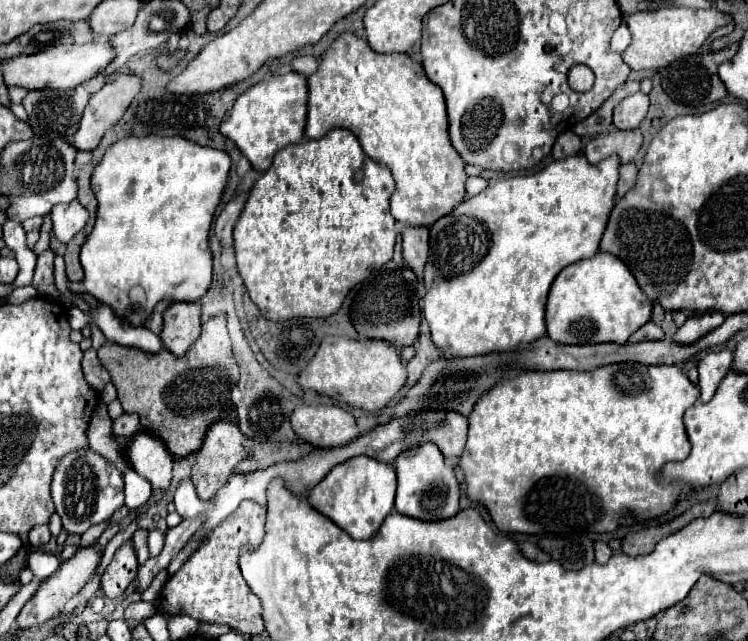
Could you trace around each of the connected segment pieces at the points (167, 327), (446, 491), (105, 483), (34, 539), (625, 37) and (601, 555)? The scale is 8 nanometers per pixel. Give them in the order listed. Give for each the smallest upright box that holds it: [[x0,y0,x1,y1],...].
[[160,303,200,357],[394,443,460,521],[52,449,124,535],[28,525,52,547],[610,23,630,53],[594,541,612,565]]

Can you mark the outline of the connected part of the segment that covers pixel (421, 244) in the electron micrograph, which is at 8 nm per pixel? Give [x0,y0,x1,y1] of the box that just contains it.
[402,227,428,279]

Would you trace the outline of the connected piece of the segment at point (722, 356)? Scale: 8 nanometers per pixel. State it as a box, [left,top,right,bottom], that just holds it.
[698,349,732,401]

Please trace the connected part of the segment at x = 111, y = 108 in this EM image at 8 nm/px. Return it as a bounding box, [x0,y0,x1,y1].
[70,74,141,151]

